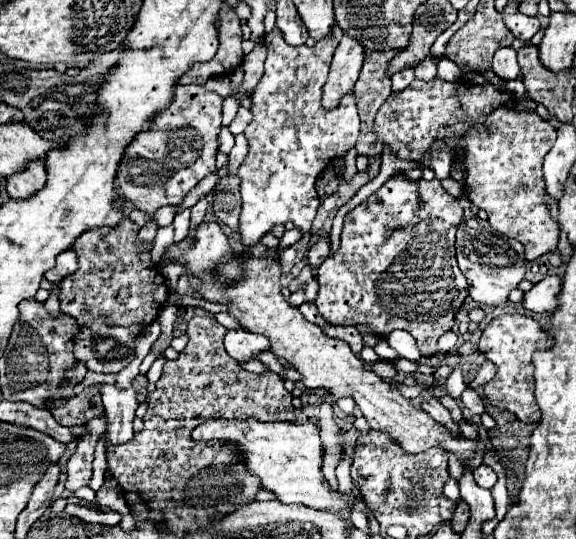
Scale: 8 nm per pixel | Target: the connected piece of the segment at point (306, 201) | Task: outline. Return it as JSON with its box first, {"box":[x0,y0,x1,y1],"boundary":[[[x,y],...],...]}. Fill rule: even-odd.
{"box":[238,25,360,249],"boundary":[[[336,25],[332,35],[316,41],[314,47],[290,47],[278,29],[264,37],[268,49],[266,71],[252,97],[254,119],[244,131],[250,149],[238,169],[242,179],[242,213],[238,231],[246,249],[260,243],[274,225],[284,225],[286,221],[292,221],[308,233],[320,205],[314,187],[316,179],[334,157],[344,155],[356,145],[360,117],[354,95],[346,95],[340,101],[340,107],[332,111],[324,111],[320,105],[322,87],[340,39],[342,31]]]}

